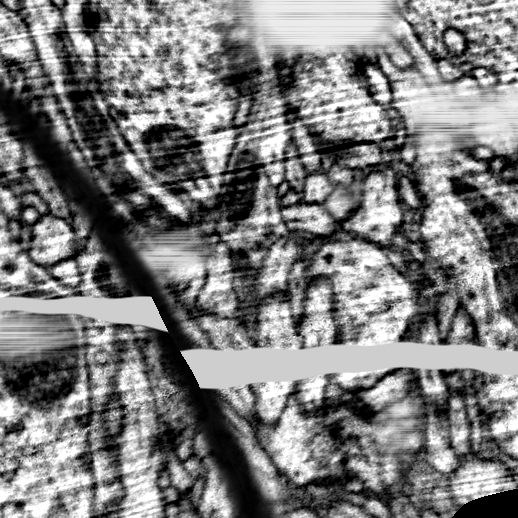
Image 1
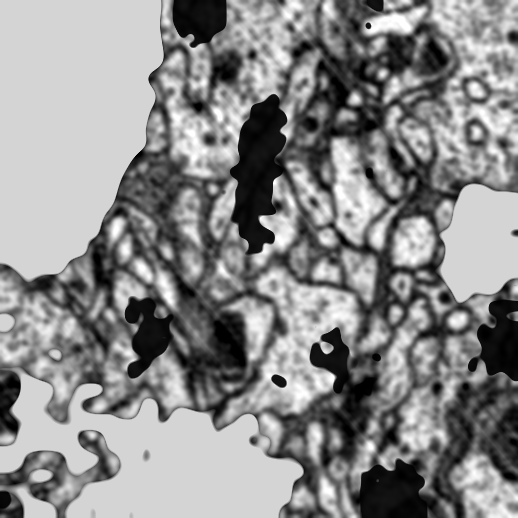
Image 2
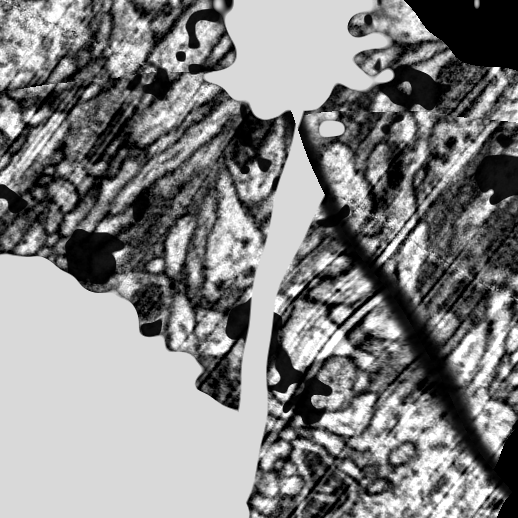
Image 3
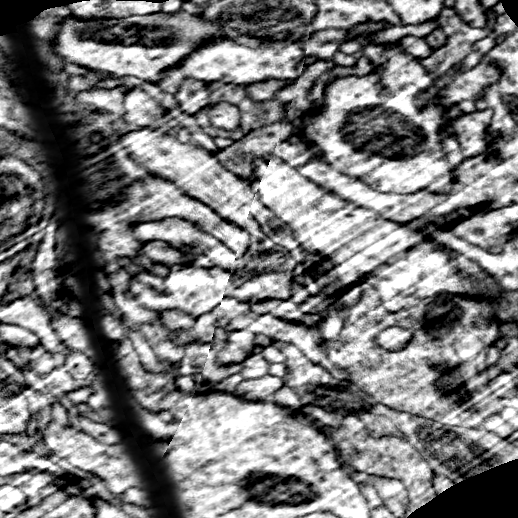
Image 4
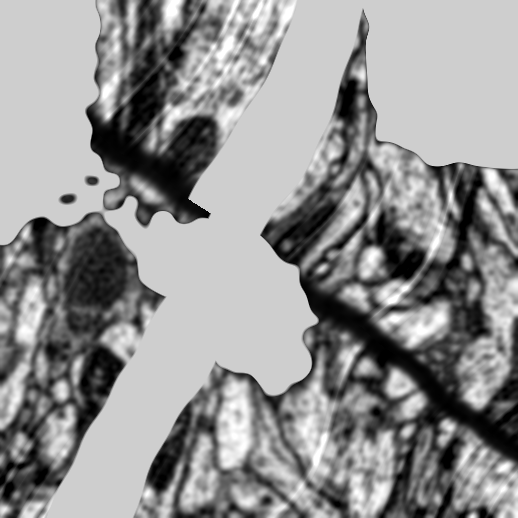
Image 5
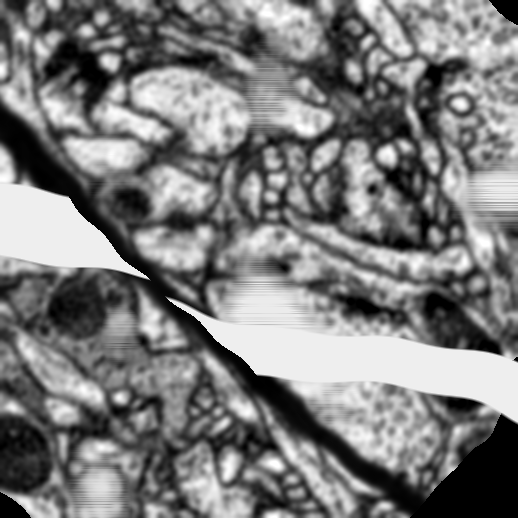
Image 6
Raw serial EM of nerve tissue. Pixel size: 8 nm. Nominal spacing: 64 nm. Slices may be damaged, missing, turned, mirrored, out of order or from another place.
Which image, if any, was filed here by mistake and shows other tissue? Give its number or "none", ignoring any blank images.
4

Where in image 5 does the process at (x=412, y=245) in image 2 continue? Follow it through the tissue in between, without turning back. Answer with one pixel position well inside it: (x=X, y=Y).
(x=409, y=331)

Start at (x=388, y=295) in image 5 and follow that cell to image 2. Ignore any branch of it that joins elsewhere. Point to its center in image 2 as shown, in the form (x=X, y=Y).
(x=324, y=271)

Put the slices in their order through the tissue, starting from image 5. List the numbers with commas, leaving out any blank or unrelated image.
5, 1, 6, 3, 2

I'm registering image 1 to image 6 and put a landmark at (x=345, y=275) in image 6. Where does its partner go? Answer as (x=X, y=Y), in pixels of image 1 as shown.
(x=262, y=97)

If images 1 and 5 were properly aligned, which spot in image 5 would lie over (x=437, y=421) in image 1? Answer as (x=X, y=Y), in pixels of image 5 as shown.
(x=417, y=458)

